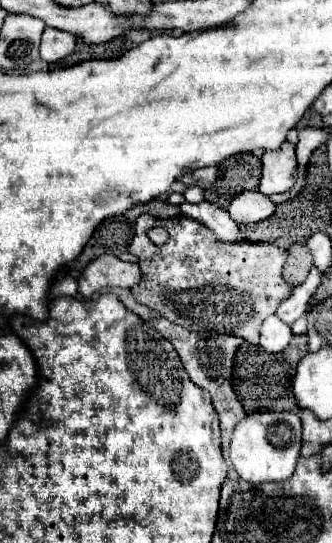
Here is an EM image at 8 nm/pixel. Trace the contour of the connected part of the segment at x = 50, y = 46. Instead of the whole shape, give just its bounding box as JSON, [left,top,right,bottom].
[40,28,76,62]

